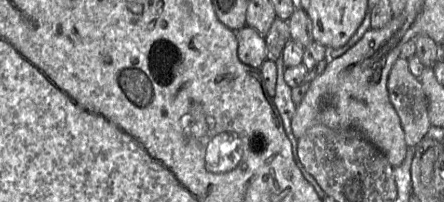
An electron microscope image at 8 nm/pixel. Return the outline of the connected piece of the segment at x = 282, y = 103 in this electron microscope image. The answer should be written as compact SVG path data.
M280 56L276 61L277 66L277 81L276 81L276 93L273 97L273 101L279 114L281 116L281 120L283 123L284 131L291 142L292 146L292 154L294 161L300 161L297 157L298 155L298 147L297 147L297 139L293 135L291 120L296 110L296 105L292 101L291 90L292 88L284 80L284 70L285 67L283 65L282 56Z

